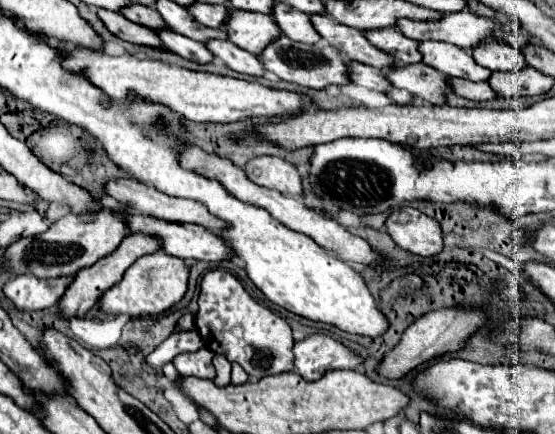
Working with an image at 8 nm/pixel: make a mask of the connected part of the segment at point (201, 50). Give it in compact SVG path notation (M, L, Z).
M161 30L159 38L169 46L169 50L173 50L175 54L179 54L185 60L193 60L193 62L199 62L199 64L209 64L215 58L205 44L191 42L191 38L183 38L181 34L175 34L173 30Z

